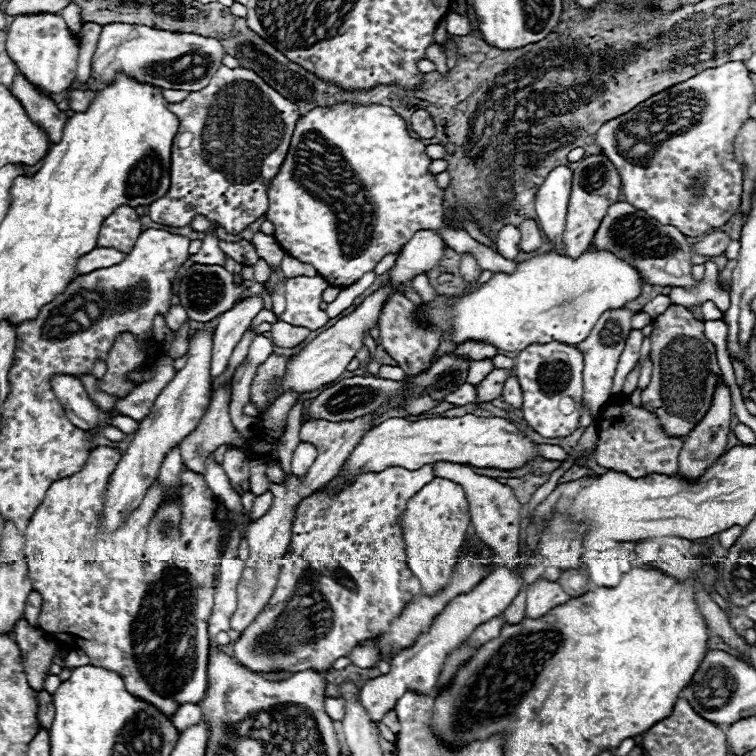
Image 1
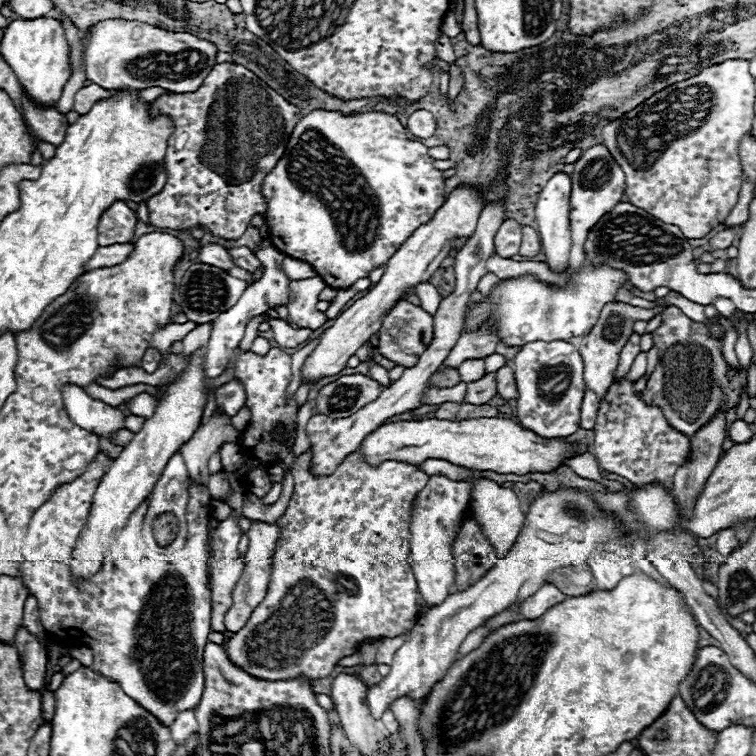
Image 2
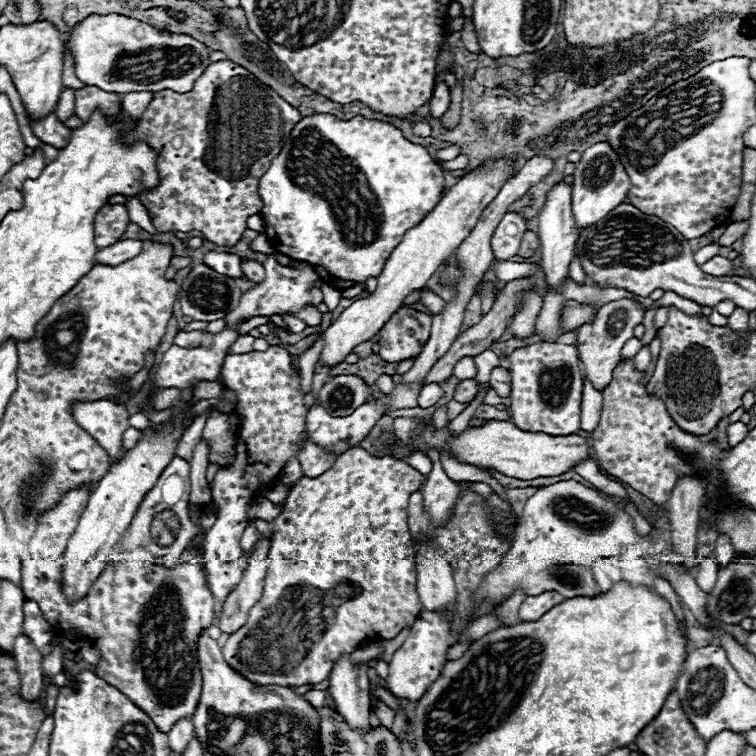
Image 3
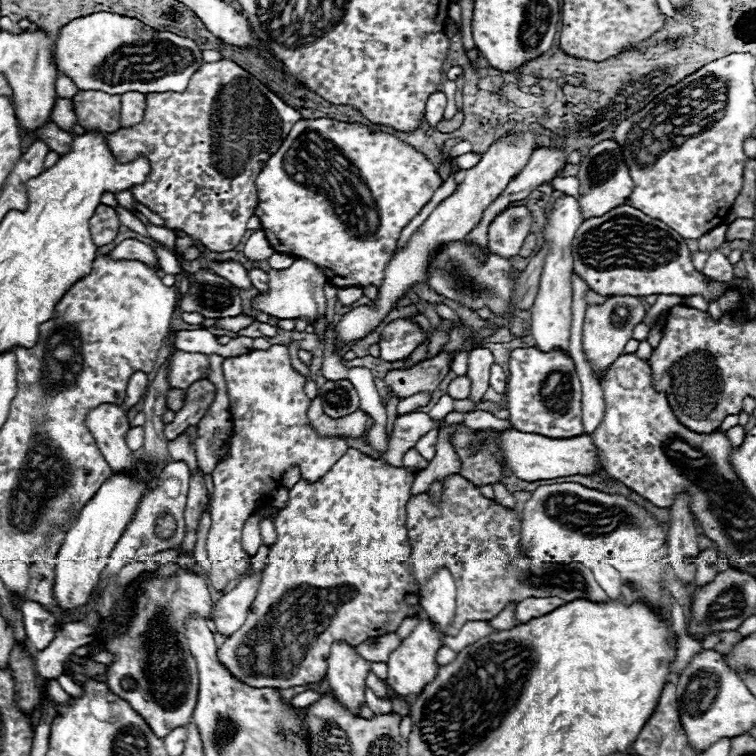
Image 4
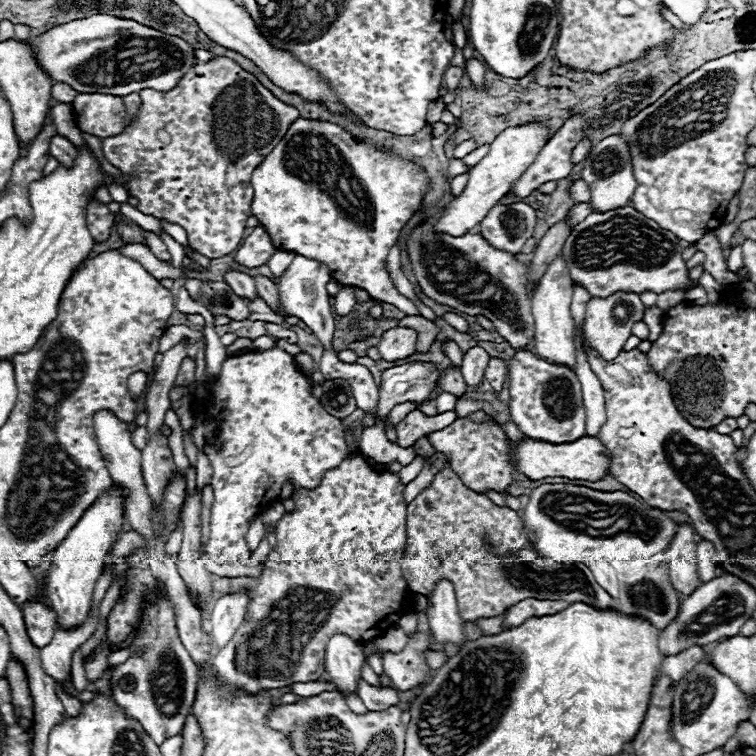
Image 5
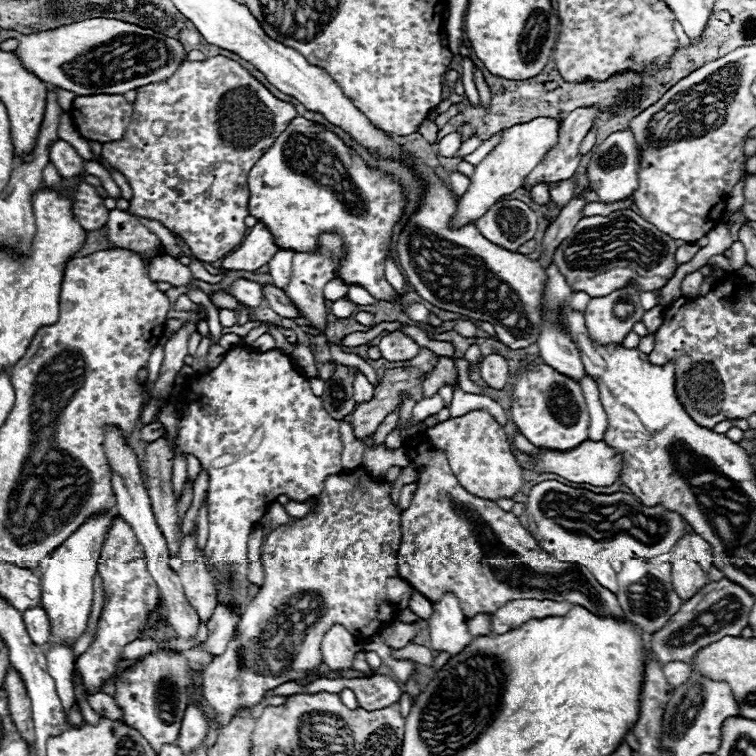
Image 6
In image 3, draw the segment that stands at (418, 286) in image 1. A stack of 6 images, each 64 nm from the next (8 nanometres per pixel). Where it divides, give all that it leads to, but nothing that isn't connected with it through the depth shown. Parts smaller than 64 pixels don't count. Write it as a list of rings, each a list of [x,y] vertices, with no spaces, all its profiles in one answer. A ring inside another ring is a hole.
[[[420,292],[420,300],[428,306],[428,310],[432,312],[432,314],[436,314],[436,312],[442,312],[444,310],[444,300],[442,298],[438,298],[434,292]]]

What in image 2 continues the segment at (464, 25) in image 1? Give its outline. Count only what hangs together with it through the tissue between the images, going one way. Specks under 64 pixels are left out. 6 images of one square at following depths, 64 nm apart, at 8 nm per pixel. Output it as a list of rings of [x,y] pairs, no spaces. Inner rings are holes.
[[[446,18],[446,20],[442,22],[442,34],[446,34],[448,38],[458,36],[460,32],[462,32],[462,26],[456,22],[456,18]]]

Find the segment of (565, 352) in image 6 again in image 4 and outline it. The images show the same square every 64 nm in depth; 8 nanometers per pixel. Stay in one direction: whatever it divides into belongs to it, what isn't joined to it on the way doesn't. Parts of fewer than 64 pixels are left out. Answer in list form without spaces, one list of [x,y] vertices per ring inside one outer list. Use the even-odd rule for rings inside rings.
[[[560,196],[554,204],[554,210],[550,214],[550,220],[544,228],[544,238],[550,242],[550,254],[546,256],[540,288],[536,294],[536,300],[530,308],[532,312],[532,326],[530,334],[536,340],[536,348],[542,352],[550,352],[552,348],[560,348],[568,352],[570,344],[570,306],[572,306],[572,254],[570,254],[570,242],[582,224],[582,212],[578,202],[572,196]]]

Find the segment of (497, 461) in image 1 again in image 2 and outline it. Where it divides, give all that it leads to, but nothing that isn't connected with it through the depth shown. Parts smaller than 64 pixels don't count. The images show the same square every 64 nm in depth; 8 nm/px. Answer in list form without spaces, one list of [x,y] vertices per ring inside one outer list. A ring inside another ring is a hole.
[[[478,418],[478,420],[398,420],[398,422],[388,422],[378,426],[372,434],[364,438],[360,444],[360,452],[366,456],[370,464],[380,464],[384,460],[398,460],[398,462],[408,462],[418,466],[426,458],[438,458],[438,460],[448,460],[450,464],[472,468],[472,470],[494,470],[500,474],[530,474],[530,472],[554,472],[558,466],[566,464],[566,460],[574,458],[578,452],[578,442],[568,442],[566,438],[542,438],[530,430],[520,428],[514,420],[506,418]]]

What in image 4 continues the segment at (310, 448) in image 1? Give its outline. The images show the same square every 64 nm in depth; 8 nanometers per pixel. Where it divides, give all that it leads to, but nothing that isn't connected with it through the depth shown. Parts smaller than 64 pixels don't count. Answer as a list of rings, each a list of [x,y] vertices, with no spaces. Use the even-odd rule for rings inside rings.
[[[350,448],[340,460],[344,460],[344,482],[336,478],[322,478],[314,484],[308,484],[300,480],[292,490],[290,490],[290,502],[286,508],[280,510],[280,514],[274,518],[276,526],[276,544],[270,546],[270,554],[262,572],[262,582],[260,582],[260,592],[256,594],[256,600],[252,602],[252,608],[248,612],[248,620],[244,626],[234,632],[220,648],[218,648],[218,660],[240,680],[242,684],[248,684],[252,688],[290,688],[290,686],[306,686],[306,684],[316,684],[324,678],[326,674],[326,660],[330,652],[330,644],[334,640],[346,640],[352,646],[358,646],[366,642],[368,638],[378,638],[388,632],[396,632],[400,622],[406,616],[414,616],[420,610],[418,604],[418,586],[414,578],[410,576],[410,544],[408,544],[408,532],[406,532],[406,504],[410,498],[410,486],[414,482],[414,476],[408,474],[404,468],[394,468],[386,464],[386,460],[376,460],[368,454],[362,454],[360,450]]]

